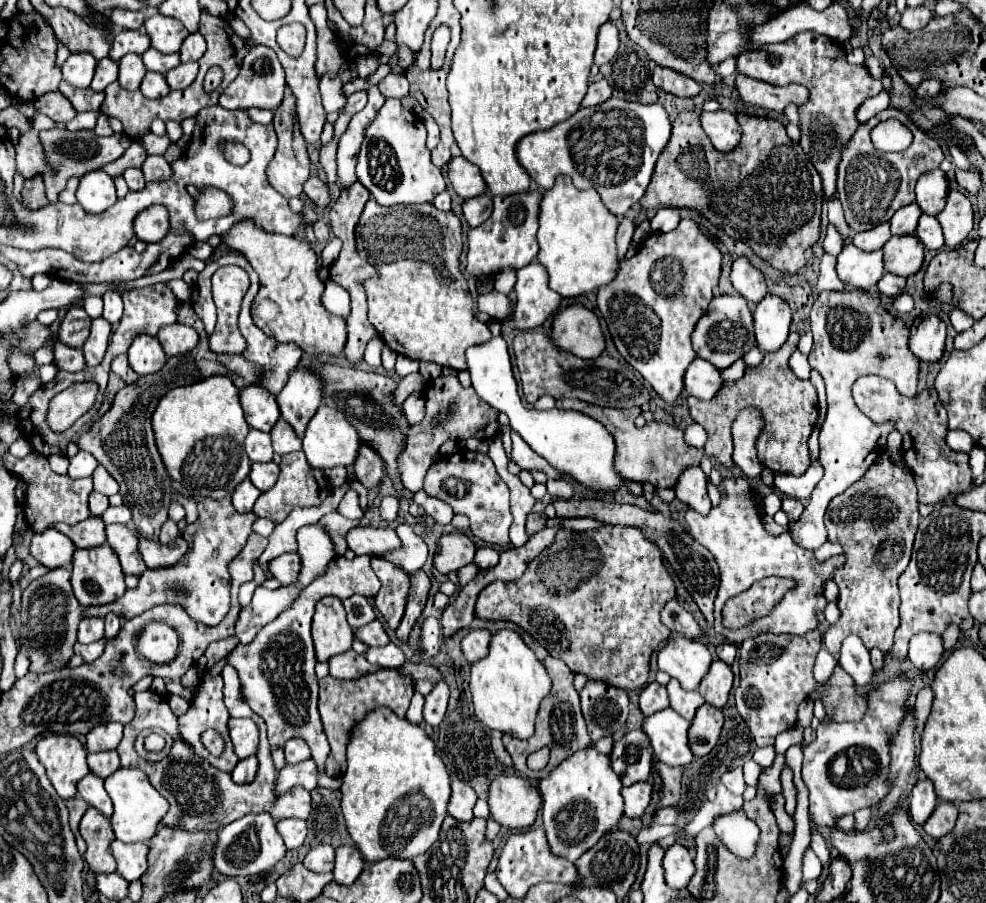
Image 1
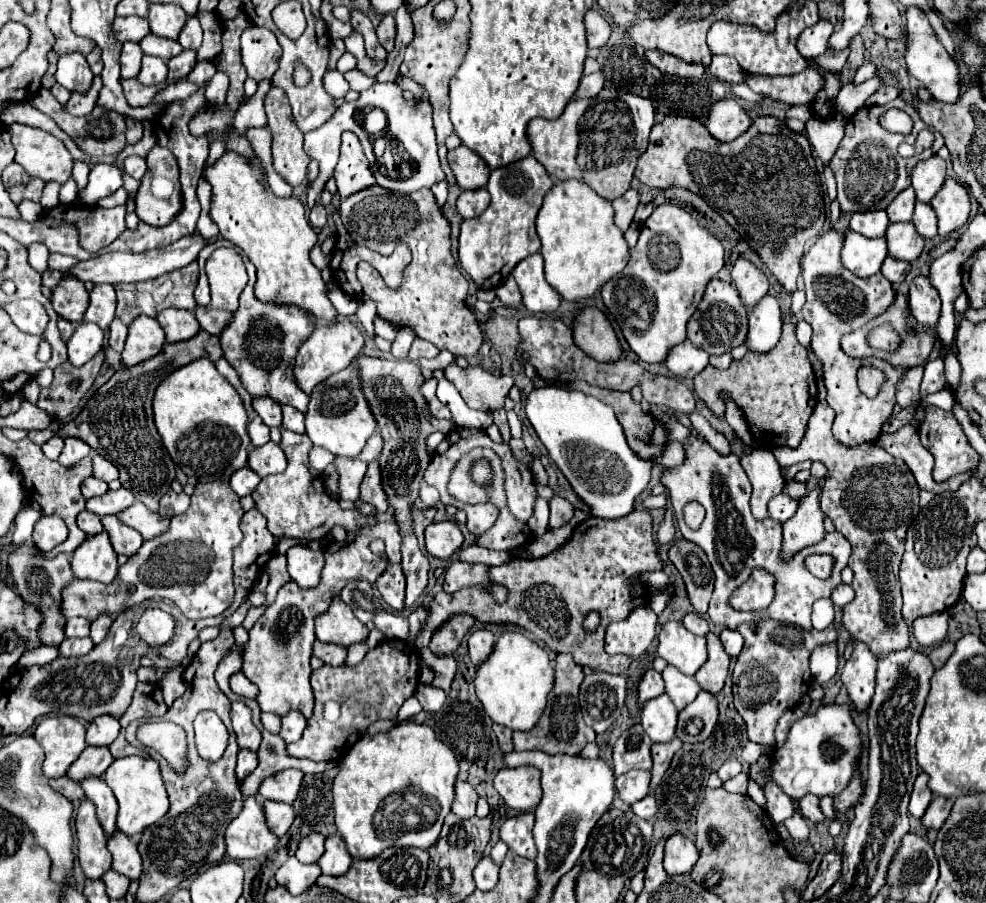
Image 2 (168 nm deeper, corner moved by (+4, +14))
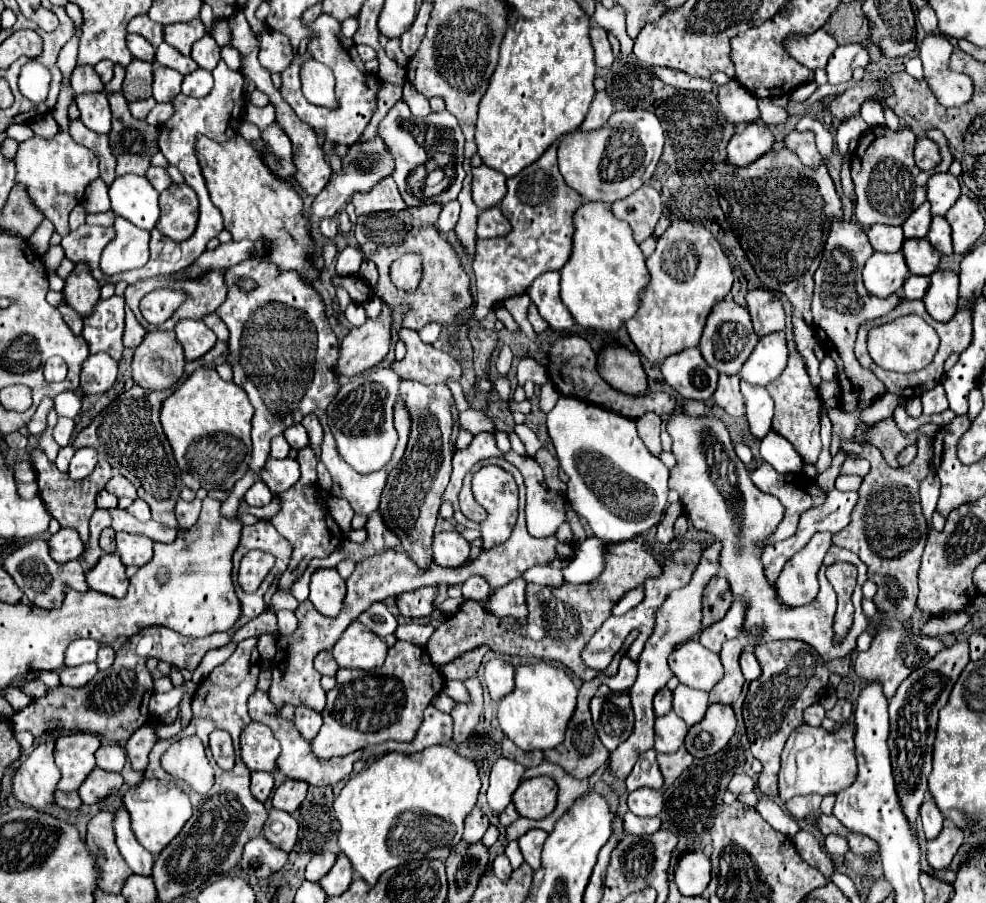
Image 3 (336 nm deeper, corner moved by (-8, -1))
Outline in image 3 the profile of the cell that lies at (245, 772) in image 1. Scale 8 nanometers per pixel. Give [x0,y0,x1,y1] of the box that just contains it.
[251,773,273,803]

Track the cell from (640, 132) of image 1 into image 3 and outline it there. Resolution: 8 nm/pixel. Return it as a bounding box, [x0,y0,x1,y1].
[557,111,663,205]

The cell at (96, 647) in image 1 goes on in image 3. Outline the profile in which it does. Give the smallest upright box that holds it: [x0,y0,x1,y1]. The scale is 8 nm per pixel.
[61,663,97,687]

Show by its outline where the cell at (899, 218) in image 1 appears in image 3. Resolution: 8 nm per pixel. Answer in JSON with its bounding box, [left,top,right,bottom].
[903,203,931,237]

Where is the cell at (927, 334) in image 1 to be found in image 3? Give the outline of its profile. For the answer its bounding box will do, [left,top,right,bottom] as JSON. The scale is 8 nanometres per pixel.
[923,271,959,323]

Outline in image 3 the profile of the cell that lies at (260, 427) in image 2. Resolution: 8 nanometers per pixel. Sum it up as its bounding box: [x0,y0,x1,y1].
[271,435,291,459]

